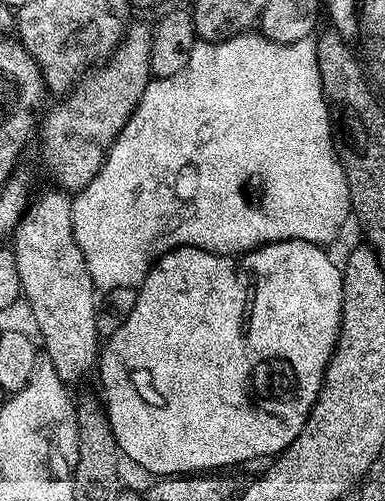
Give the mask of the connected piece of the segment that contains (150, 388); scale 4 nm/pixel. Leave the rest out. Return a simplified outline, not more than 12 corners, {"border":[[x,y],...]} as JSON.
{"border":[[302,238],[176,246],[101,348],[155,478],[274,458],[339,336]]}

